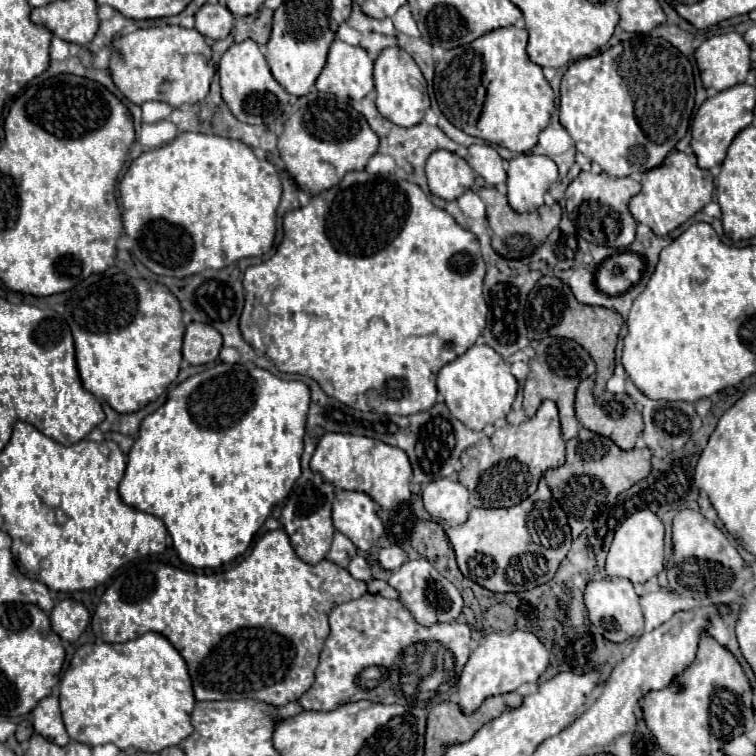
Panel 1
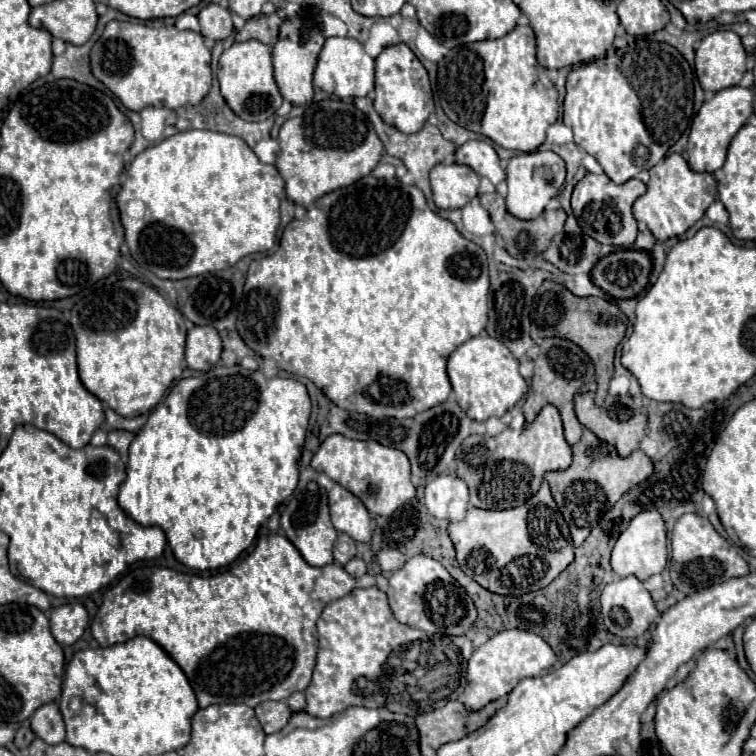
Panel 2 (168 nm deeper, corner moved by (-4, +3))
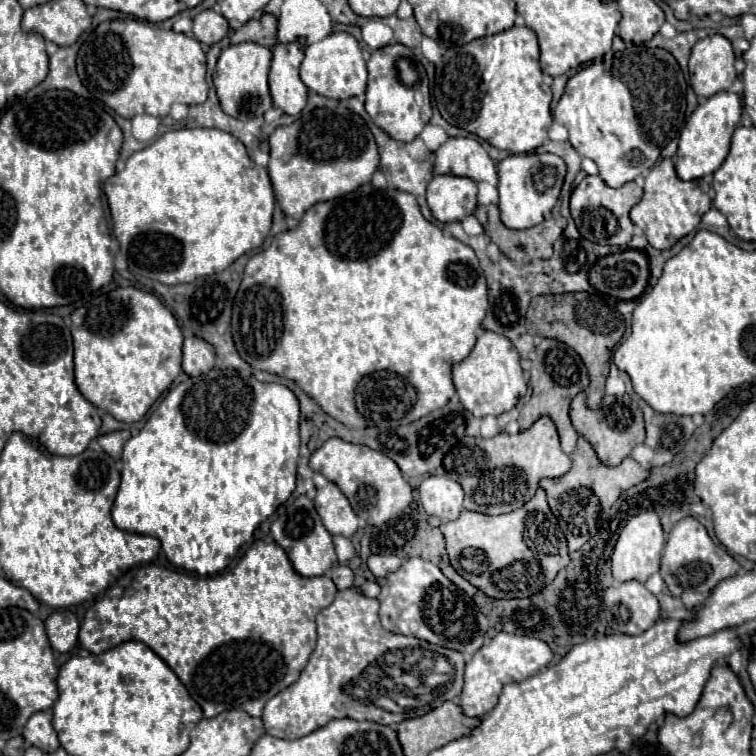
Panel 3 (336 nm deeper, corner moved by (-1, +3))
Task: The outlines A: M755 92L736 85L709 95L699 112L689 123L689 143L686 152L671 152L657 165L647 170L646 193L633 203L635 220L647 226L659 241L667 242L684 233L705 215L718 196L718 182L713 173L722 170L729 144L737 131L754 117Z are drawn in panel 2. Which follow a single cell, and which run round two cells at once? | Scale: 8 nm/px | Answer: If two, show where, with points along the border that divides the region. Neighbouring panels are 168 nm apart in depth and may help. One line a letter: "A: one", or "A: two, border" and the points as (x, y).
A: two, border (685, 153), (685, 159), (694, 170), (706, 171), (712, 174)

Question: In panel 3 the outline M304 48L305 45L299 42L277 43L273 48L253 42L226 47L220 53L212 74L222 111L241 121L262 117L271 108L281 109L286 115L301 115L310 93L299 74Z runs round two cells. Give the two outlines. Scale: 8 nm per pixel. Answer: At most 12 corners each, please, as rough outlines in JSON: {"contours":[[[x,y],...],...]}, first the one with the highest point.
{"contours":[[[231,44],[212,81],[222,111],[245,121],[273,108],[271,48]],[[273,45],[273,108],[301,115],[309,90],[300,78],[305,45]]]}

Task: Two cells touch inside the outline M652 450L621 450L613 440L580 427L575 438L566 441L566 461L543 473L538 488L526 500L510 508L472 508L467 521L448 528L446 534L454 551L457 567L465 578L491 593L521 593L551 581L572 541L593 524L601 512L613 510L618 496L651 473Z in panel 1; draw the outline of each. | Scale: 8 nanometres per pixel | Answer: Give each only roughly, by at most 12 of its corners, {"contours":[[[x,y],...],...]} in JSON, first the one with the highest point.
{"contours":[[[580,427],[542,477],[572,539],[651,473],[621,450]],[[541,477],[510,508],[472,508],[446,534],[491,593],[551,581],[572,546]]]}

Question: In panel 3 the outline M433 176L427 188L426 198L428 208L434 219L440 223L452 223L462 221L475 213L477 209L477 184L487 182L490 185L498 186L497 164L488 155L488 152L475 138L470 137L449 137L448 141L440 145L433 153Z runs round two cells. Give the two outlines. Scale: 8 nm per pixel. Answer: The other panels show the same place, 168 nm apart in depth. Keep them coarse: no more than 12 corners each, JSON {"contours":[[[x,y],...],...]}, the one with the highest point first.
{"contours":[[[449,137],[432,171],[498,186],[497,164],[475,138]],[[433,175],[426,198],[436,221],[477,209],[477,183]]]}

